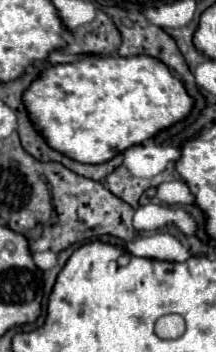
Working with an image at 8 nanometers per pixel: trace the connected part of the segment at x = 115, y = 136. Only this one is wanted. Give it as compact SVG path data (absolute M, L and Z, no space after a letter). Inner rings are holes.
M85 56L43 70L23 92L23 106L51 148L85 164L101 164L183 120L193 100L183 82L151 56Z

